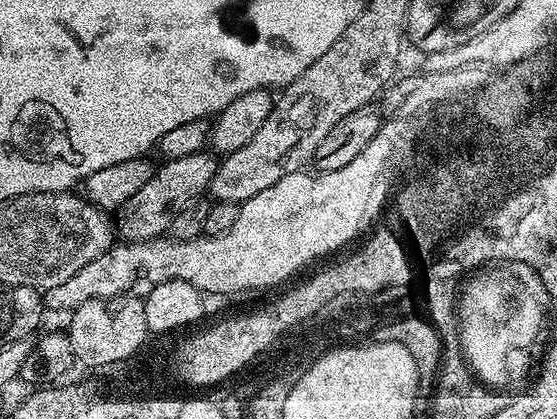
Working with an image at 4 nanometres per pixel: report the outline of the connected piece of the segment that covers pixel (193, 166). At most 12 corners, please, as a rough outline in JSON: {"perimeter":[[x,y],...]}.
{"perimeter":[[219,157],[166,160],[116,212],[135,244],[165,237],[210,187]]}

